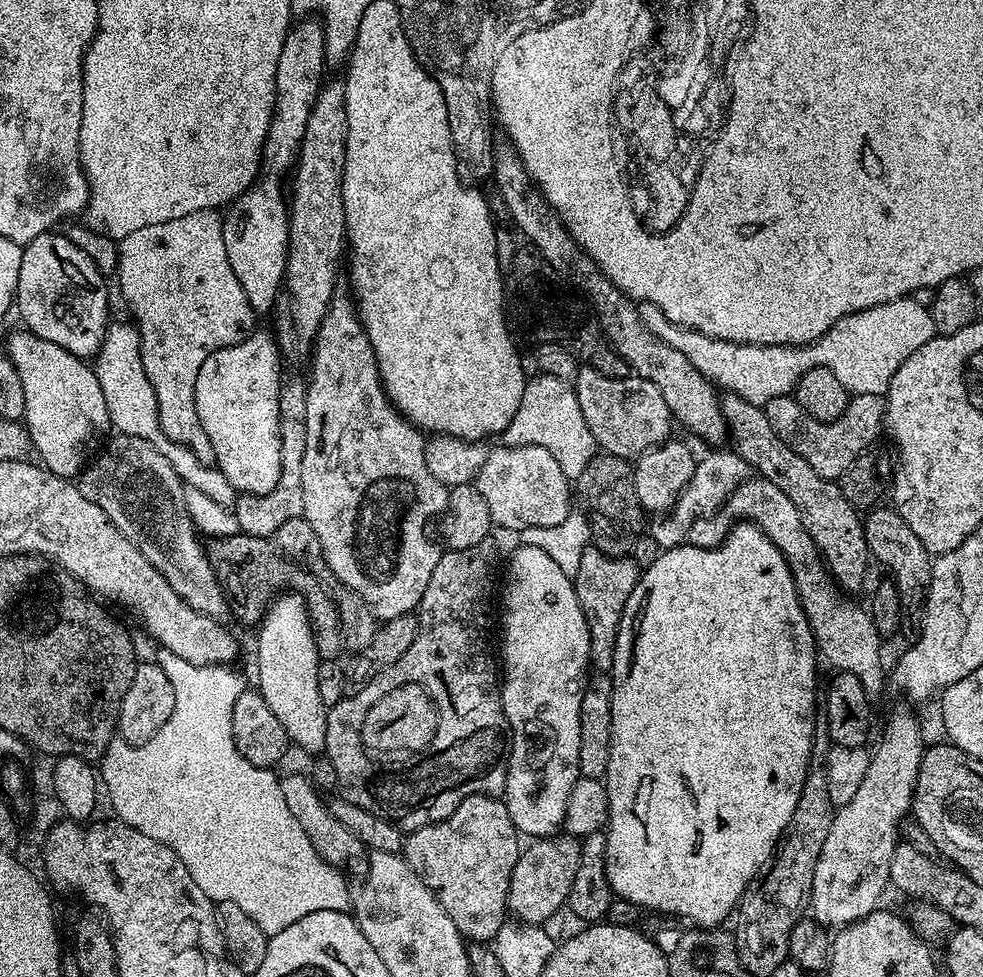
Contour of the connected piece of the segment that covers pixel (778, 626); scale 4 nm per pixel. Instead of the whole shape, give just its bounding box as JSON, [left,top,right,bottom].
[604,522,818,930]

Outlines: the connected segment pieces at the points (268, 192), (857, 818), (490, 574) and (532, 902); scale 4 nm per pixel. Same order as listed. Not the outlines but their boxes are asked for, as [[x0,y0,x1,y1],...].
[[222,18,326,311],[810,712,926,930],[323,539,512,832],[508,834,580,925]]

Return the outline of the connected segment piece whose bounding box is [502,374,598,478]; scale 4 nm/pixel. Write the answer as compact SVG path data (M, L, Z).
M536 374L525 383L518 414L514 414L514 422L503 432L502 440L509 448L542 446L542 450L550 450L569 478L580 476L598 455L594 434L590 434L590 426L586 426L586 418L582 418L582 409L578 407L575 387L569 381L545 374Z

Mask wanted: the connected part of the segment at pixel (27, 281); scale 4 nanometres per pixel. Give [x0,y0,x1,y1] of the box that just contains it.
[14,251,108,358]

